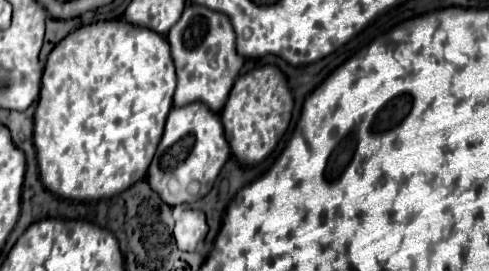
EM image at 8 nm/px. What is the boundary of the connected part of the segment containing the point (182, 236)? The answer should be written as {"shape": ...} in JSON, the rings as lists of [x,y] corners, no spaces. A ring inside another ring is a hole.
{"shape":[[[185,210],[181,220],[175,224],[175,240],[179,250],[193,252],[205,236],[207,236],[205,214],[199,210]]]}

